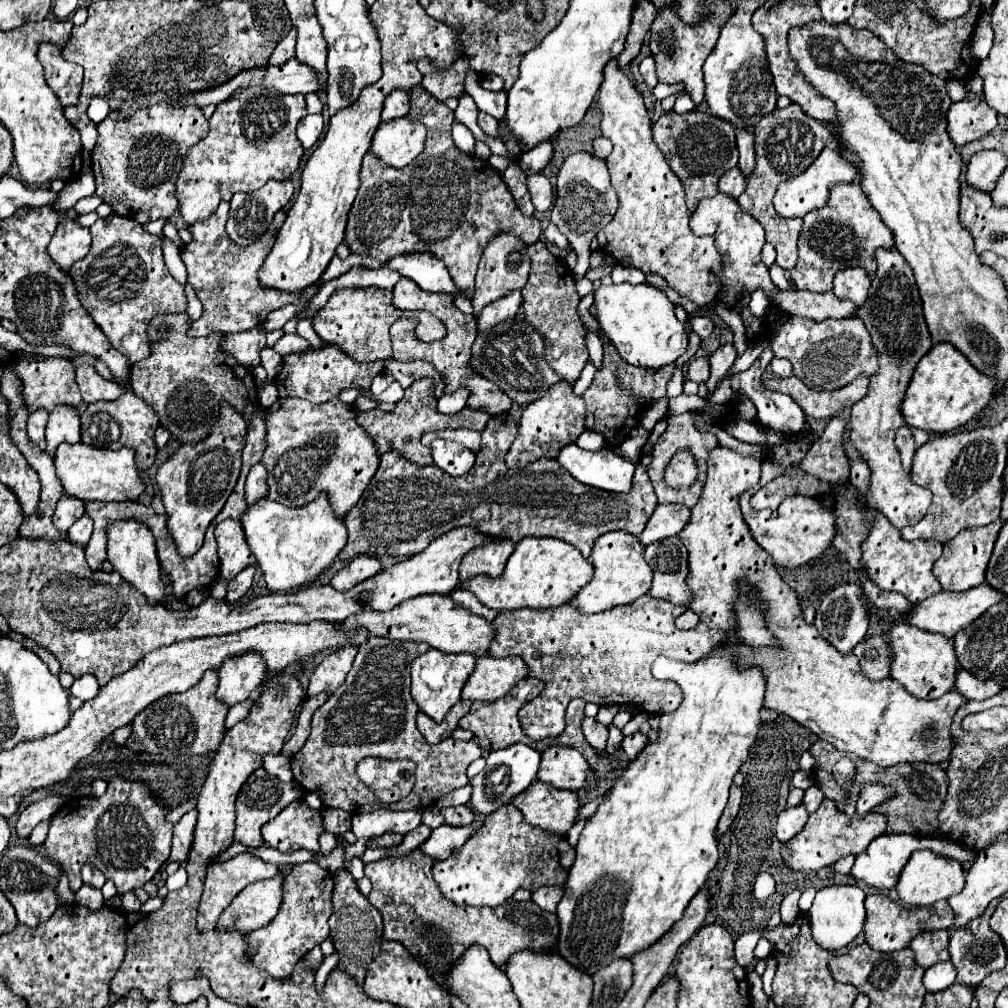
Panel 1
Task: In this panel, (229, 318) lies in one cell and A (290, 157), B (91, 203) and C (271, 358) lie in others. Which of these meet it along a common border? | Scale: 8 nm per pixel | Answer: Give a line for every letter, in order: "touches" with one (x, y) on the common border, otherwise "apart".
A: touches (210, 214)
B: apart
C: apart

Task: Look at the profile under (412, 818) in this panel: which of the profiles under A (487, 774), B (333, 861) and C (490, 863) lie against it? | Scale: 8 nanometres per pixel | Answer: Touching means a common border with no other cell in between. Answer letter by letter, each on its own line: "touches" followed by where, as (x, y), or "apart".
A: apart
B: touches (343, 853)
C: apart

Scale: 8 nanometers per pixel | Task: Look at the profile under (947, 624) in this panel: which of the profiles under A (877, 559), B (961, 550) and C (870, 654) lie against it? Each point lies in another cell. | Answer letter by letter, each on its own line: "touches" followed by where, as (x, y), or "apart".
A: touches (927, 597)
B: touches (962, 591)
C: apart

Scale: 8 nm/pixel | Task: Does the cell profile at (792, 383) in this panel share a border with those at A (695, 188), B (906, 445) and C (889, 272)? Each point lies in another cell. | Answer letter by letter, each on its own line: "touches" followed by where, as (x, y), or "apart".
A: apart
B: apart
C: touches (865, 393)

